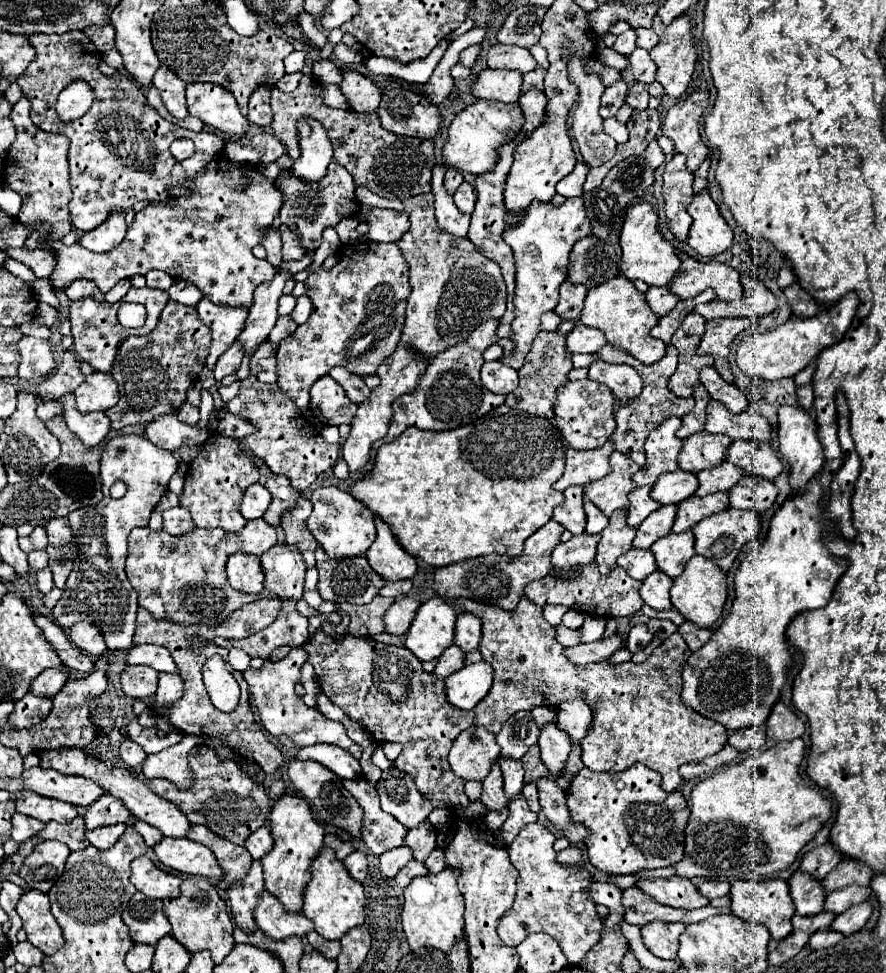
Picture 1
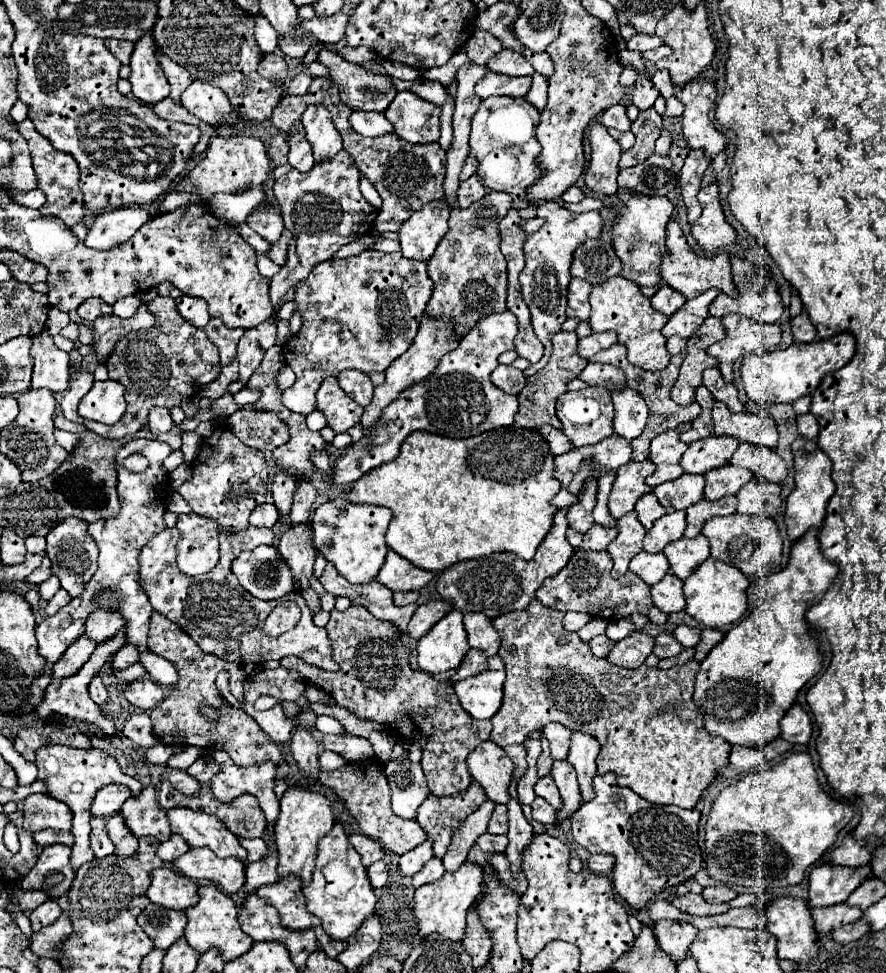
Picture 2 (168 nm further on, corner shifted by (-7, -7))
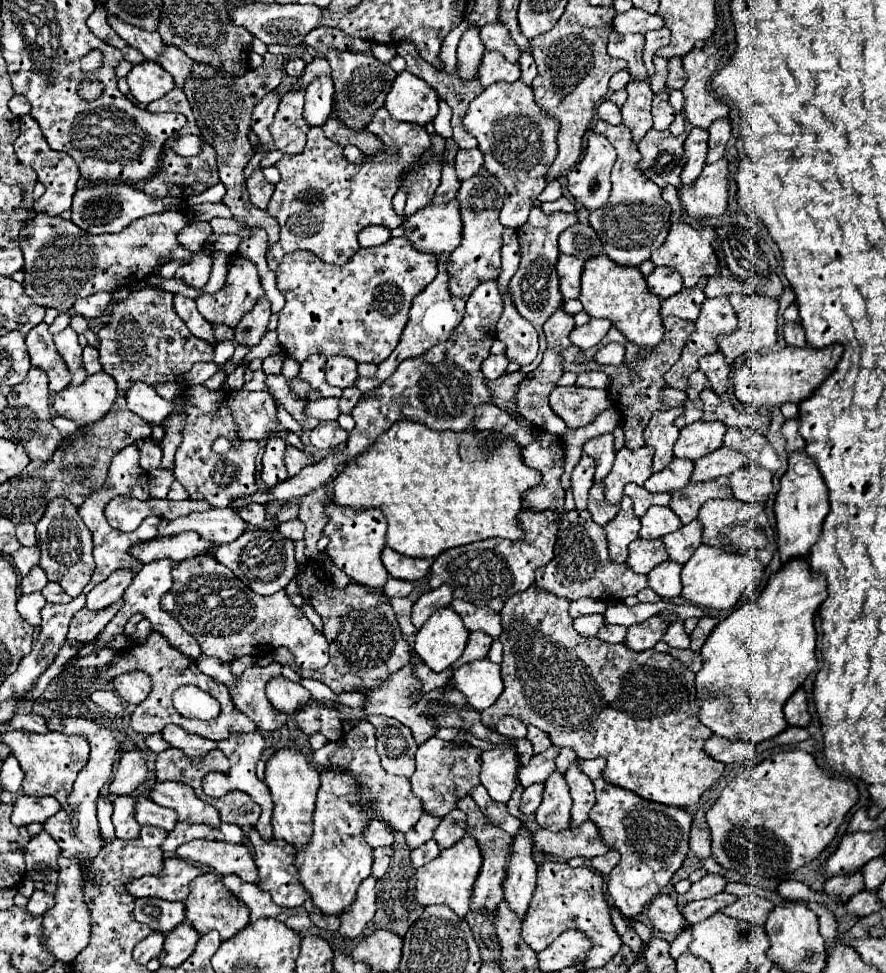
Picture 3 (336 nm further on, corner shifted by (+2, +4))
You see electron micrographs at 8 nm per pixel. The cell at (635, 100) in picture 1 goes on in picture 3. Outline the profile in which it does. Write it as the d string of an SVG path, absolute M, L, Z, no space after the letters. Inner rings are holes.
M611 33L609 35L609 55L623 59L627 63L627 71L631 73L633 81L643 81L647 79L647 69L641 61L641 51L643 51L643 35L621 35L621 33Z

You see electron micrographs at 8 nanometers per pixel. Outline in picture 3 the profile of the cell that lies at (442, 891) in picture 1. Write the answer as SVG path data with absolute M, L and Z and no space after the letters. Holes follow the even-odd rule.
M465 835L457 845L441 851L437 859L433 859L429 865L417 871L417 895L415 895L417 903L421 907L447 905L453 913L457 913L457 917L463 919L469 913L469 897L479 869L481 869L479 845L471 835Z

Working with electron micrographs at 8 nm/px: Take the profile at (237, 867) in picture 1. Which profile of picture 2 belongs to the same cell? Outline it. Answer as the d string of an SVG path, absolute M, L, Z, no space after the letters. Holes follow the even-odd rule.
M178 806L168 812L168 820L172 824L172 832L182 834L190 846L208 846L218 856L238 856L242 862L246 862L246 852L240 846L240 840L230 830L226 830L226 826L216 820L216 816Z

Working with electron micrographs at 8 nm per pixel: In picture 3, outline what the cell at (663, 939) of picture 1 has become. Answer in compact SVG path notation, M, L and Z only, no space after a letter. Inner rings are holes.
M659 895L649 903L647 917L653 927L661 933L681 933L687 927L687 921L679 913L679 907L673 897Z

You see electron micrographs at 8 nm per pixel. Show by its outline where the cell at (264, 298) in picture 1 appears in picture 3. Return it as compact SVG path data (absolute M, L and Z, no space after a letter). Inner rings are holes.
M381 107L371 119L371 131L377 133L387 147L387 155L397 157L365 157L363 165L349 165L343 157L343 147L335 145L323 135L321 129L309 129L307 147L299 155L283 155L275 163L281 173L281 181L275 185L269 213L281 225L279 241L267 251L269 269L275 271L283 255L297 249L309 249L327 263L343 265L359 249L357 233L367 225L383 225L395 229L403 217L397 217L391 207L391 197L397 193L399 177L427 147L429 135L425 127L401 123L389 117ZM345 161L345 165L341 163Z

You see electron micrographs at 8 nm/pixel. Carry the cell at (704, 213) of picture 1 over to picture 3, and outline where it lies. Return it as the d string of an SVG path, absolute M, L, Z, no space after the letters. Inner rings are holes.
M727 161L705 165L693 187L681 187L681 201L689 217L703 221L725 213L727 209Z

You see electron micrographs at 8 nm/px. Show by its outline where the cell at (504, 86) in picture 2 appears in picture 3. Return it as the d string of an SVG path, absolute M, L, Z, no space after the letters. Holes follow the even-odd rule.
M485 53L483 61L479 65L479 83L483 87L491 85L491 83L499 83L499 81L517 81L521 77L521 69L517 63L509 63L505 61L505 57L501 57L499 53Z

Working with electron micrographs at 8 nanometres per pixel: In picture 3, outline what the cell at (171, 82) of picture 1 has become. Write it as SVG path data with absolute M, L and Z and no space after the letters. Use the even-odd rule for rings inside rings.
M109 17L107 21L117 31L117 35L121 39L125 39L137 51L141 51L149 61L157 61L159 59L161 51L165 49L165 43L161 41L157 31L141 31L141 29L133 27L133 25L125 25L125 23L121 23L121 21L113 19L113 17Z

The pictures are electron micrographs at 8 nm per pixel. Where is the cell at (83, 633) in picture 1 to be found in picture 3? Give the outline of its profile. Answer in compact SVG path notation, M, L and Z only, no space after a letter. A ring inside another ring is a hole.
M111 573L103 583L95 585L87 593L85 609L101 611L105 607L111 607L113 603L117 603L121 599L121 593L125 591L125 585L129 585L131 579L133 577L129 577L129 573Z

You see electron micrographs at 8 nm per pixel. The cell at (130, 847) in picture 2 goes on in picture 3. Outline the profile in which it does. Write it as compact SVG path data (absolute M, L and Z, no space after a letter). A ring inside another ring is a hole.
M115 797L113 801L113 825L117 831L117 837L127 841L135 839L141 825L137 825L133 817L133 797Z

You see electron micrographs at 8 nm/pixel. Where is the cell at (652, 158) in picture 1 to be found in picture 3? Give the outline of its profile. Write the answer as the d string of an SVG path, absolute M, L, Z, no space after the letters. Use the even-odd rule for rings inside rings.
M663 87L653 99L653 129L657 129L657 131L667 131L667 127L671 125L671 121L675 117L675 111L667 99L669 99L667 87Z

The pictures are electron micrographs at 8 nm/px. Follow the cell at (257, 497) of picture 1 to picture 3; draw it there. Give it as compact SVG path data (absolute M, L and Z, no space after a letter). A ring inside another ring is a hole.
M249 503L249 505L239 509L239 515L249 525L261 525L265 521L265 505L261 505L261 503Z

